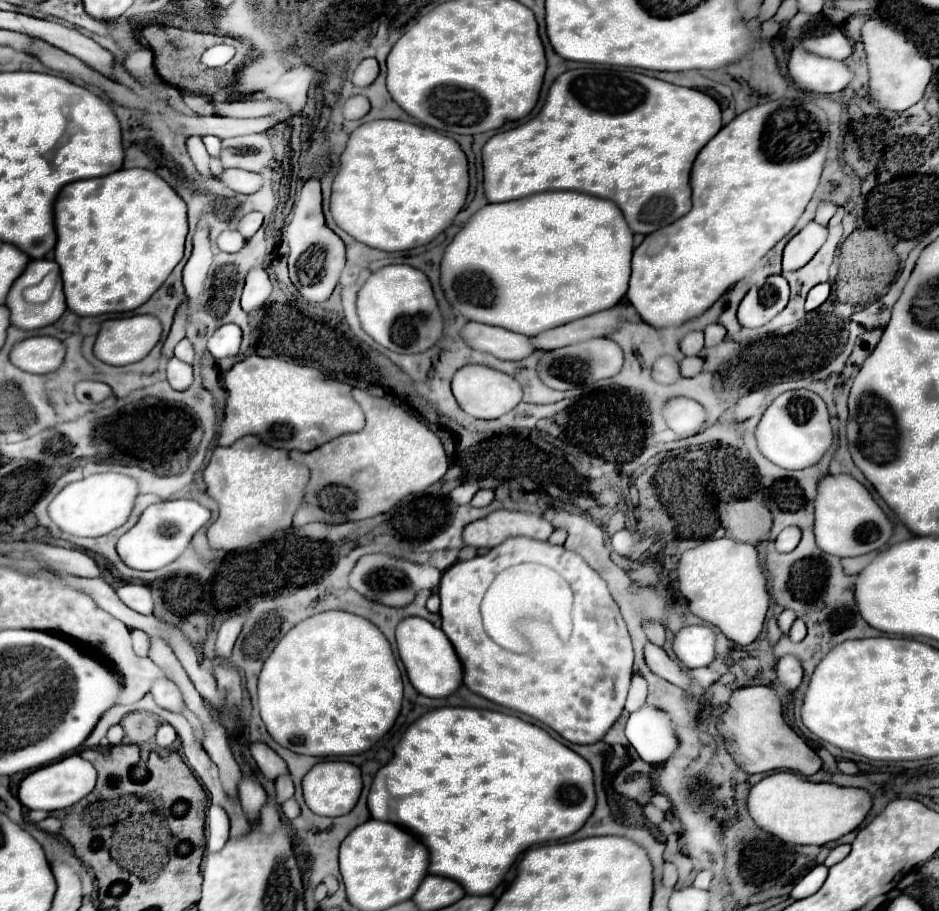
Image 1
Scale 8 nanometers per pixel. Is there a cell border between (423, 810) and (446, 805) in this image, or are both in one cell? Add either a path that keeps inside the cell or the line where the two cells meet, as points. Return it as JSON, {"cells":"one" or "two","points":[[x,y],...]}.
{"cells":"one","points":[[434,806]]}

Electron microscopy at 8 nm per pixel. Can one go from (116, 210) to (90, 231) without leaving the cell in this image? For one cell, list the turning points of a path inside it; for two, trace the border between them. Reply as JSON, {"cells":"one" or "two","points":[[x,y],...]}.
{"cells":"one","points":[[106,225],[92,233]]}

